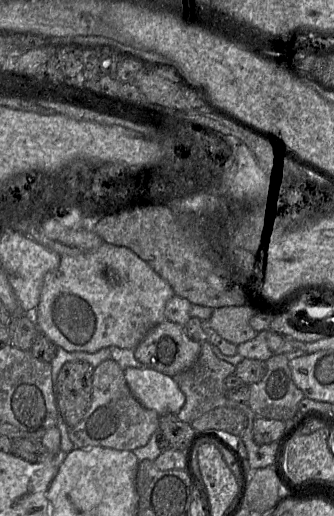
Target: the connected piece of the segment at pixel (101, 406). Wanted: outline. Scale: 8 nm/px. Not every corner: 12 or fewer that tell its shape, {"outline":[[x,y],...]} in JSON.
{"outline":[[114,360],[93,370],[74,448],[133,451],[159,427]]}

